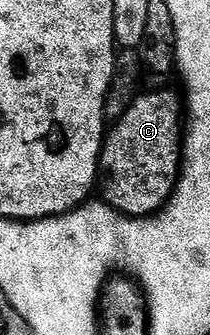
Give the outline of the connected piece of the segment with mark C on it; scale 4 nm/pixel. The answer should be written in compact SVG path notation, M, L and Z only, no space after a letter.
M147 94L135 99L135 103L131 105L125 112L125 116L121 116L112 126L115 126L106 131L103 140L103 155L99 157L99 176L97 179L98 185L103 186L102 201L106 202L113 210L118 210L121 214L126 214L128 218L146 218L154 216L166 207L171 200L171 195L175 192L175 184L179 181L181 173L181 159L185 149L185 114L179 111L179 98L175 94L171 94L166 98L163 94Z

